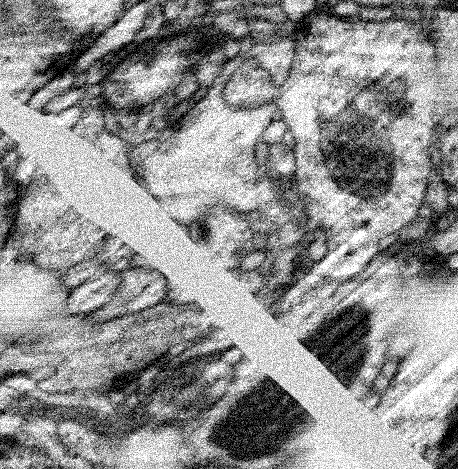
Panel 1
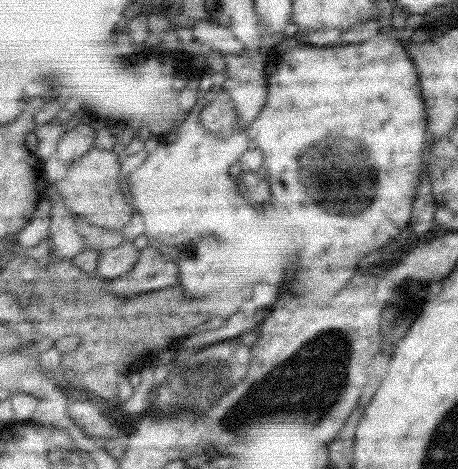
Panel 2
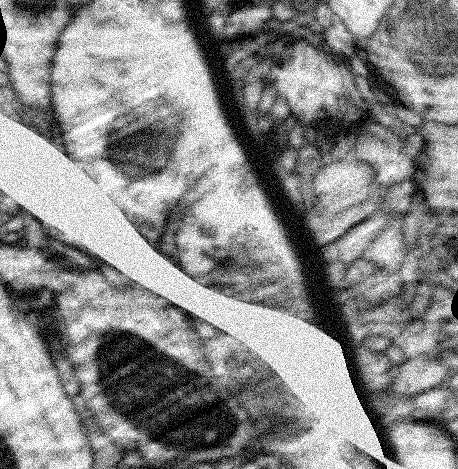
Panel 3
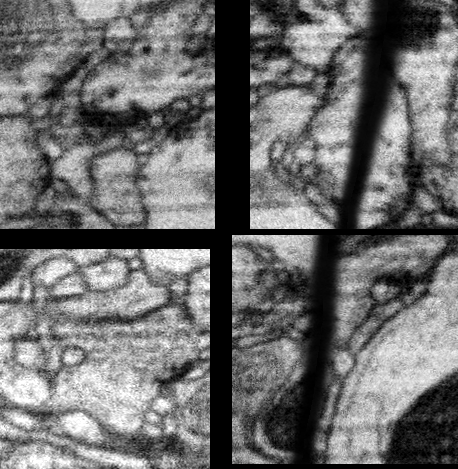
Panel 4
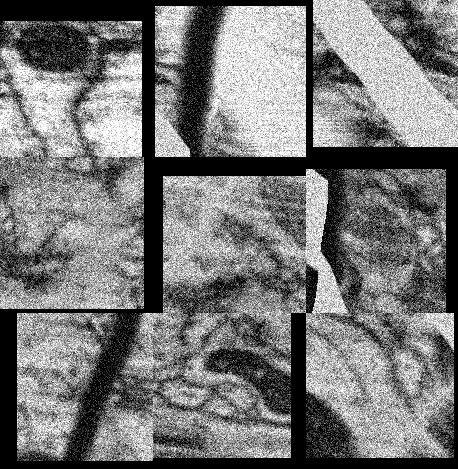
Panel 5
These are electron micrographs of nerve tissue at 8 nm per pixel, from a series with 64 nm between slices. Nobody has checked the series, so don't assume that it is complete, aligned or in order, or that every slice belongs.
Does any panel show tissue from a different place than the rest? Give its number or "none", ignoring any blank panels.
none

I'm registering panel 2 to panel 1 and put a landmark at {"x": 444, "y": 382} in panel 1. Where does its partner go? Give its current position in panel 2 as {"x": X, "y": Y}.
{"x": 424, "y": 405}

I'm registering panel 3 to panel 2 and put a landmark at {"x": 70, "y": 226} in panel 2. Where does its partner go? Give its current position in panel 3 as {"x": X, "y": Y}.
{"x": 379, "y": 228}

